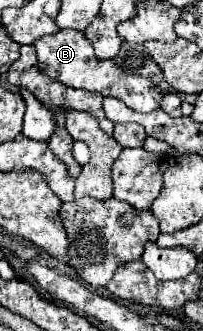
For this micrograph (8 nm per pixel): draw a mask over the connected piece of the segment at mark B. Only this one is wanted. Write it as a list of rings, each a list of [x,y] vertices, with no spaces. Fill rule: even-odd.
[[[61,29],[55,35],[49,37],[41,37],[41,41],[35,41],[35,53],[39,59],[39,69],[41,73],[45,73],[47,77],[61,81],[67,87],[73,89],[87,89],[87,91],[97,91],[103,97],[119,97],[121,101],[125,101],[125,105],[133,107],[133,111],[139,113],[151,113],[155,109],[159,109],[161,97],[165,97],[165,91],[155,85],[151,79],[147,77],[131,77],[125,75],[115,61],[101,61],[95,57],[93,47],[89,45],[89,41],[85,39],[85,35],[81,31],[75,29]]]

